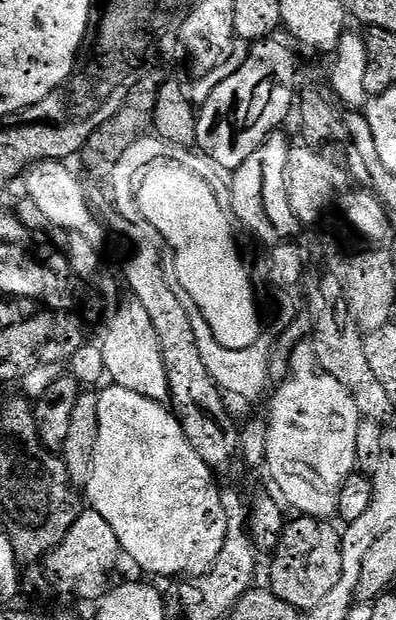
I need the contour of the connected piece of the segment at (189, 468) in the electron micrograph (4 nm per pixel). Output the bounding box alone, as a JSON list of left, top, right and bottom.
[85,387,227,580]

